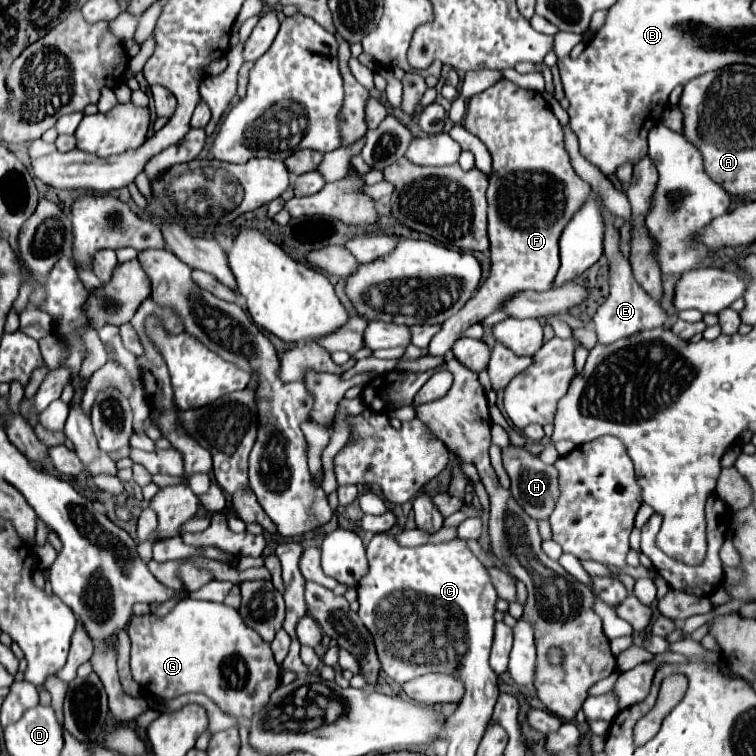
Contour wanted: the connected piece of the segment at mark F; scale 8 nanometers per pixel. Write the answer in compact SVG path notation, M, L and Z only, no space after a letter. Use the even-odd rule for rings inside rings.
M503 78L497 84L493 84L491 88L487 88L485 92L475 94L469 100L465 128L469 132L473 132L487 146L487 150L493 156L493 174L489 176L489 190L487 190L491 274L479 286L479 292L469 300L469 304L463 306L463 312L445 320L441 324L441 330L433 336L427 350L431 356L439 356L439 358L443 358L453 348L453 344L459 340L459 336L471 324L475 324L481 318L495 312L495 308L499 308L501 300L511 296L511 292L551 290L553 288L555 276L559 270L559 246L557 246L559 232L563 230L563 224L567 220L571 220L571 212L575 212L575 208L579 208L579 204L583 204L583 196L587 196L587 192L591 192L591 186L587 182L583 182L571 168L569 154L567 154L565 142L563 142L563 128L539 92L519 88L517 84Z

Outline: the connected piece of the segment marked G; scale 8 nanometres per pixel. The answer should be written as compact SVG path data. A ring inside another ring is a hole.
M185 598L165 616L133 616L129 638L133 680L161 700L201 692L225 714L251 720L279 686L281 668L271 656L269 644L243 624L235 608L225 604Z

